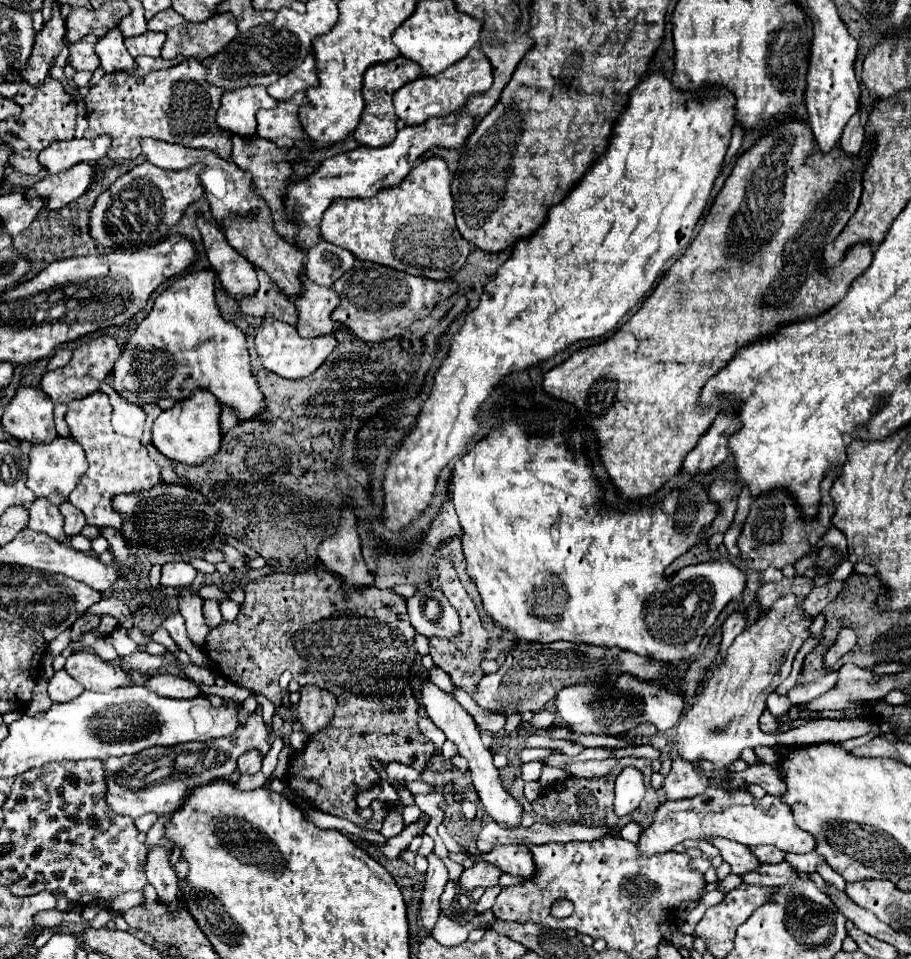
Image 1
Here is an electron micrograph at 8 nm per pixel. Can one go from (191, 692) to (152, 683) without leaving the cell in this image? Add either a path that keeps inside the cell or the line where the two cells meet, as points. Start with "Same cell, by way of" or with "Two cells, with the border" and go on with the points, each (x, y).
Same cell, by way of (171, 687)

